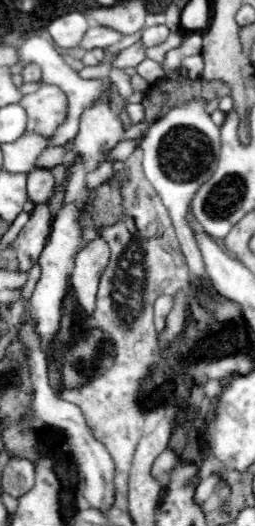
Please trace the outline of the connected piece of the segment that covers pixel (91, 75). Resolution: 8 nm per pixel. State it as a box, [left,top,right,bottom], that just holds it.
[79,59,111,79]

